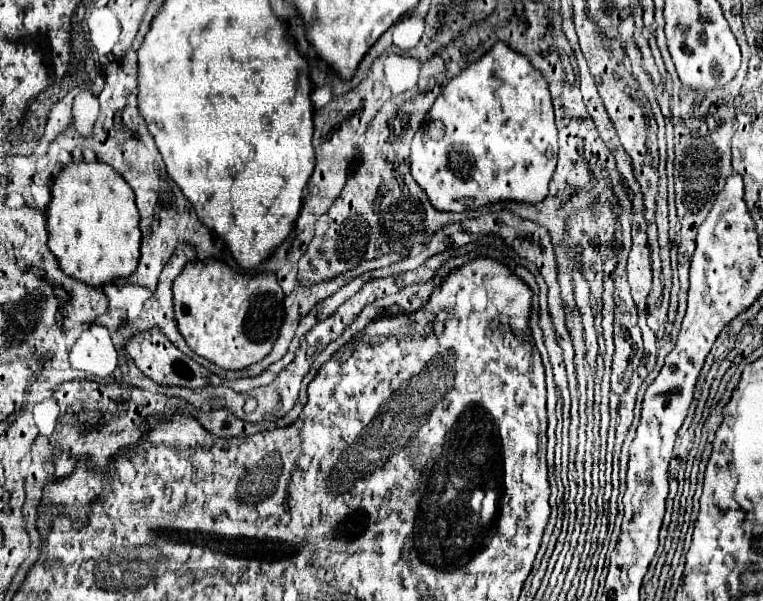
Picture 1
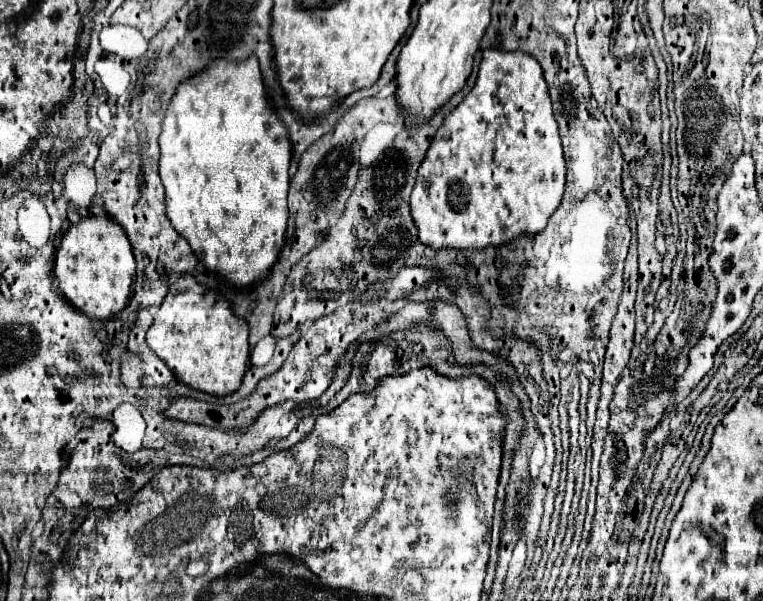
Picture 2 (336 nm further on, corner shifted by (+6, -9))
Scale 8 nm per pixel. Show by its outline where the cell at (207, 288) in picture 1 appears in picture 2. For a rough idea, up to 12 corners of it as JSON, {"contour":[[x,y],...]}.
{"contour":[[187,273],[147,345],[179,381],[237,391],[249,323]]}

